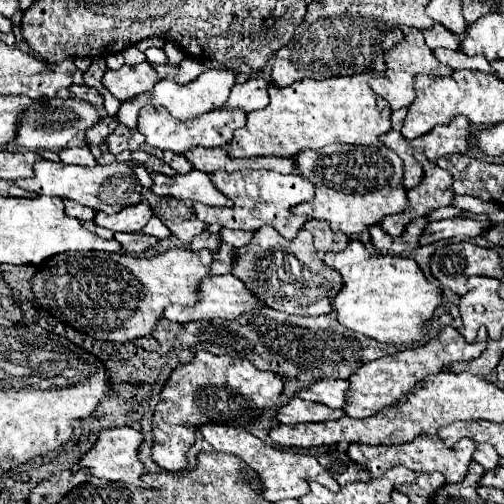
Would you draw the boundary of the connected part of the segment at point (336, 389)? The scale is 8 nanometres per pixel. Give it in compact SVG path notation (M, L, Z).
M324 379L310 389L298 393L298 397L306 401L316 401L324 403L332 409L344 409L342 405L346 403L346 391L348 391L348 381L338 381L338 379Z

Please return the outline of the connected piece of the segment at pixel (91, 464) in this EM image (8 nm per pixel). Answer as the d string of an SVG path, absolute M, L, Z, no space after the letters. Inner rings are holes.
M132 427L106 429L104 433L100 433L98 443L92 447L92 451L86 453L86 457L82 457L82 461L78 463L78 467L86 467L86 469L90 469L90 473L94 477L102 477L102 479L108 479L108 481L142 485L140 477L146 473L144 463L138 459L138 451L140 451L142 443L144 443L142 433L136 431L136 429L132 429Z

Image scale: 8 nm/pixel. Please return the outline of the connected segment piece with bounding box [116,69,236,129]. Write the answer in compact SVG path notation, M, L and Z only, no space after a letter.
M208 69L196 81L192 81L188 85L178 85L178 83L170 81L170 79L162 79L162 81L158 81L158 85L155 85L152 91L136 95L136 97L132 97L128 101L122 101L122 107L116 113L118 125L126 125L128 129L136 129L138 117L140 117L140 109L148 107L148 105L150 107L164 107L164 109L168 109L168 113L172 117L176 117L178 121L192 121L192 119L200 117L202 113L220 109L226 103L226 99L228 99L230 87L234 85L234 75L236 75L234 69Z

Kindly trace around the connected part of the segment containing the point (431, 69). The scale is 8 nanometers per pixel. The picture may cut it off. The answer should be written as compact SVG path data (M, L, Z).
M402 27L406 39L402 43L398 43L394 49L386 51L386 65L388 65L388 71L386 71L386 77L384 79L372 79L370 85L372 85L372 91L380 97L384 97L392 109L402 109L402 107L408 107L412 101L414 101L414 89L412 89L412 83L416 79L416 75L450 75L452 69L444 63L440 63L432 49L426 45L424 41L424 35L420 29L414 29L414 27Z

